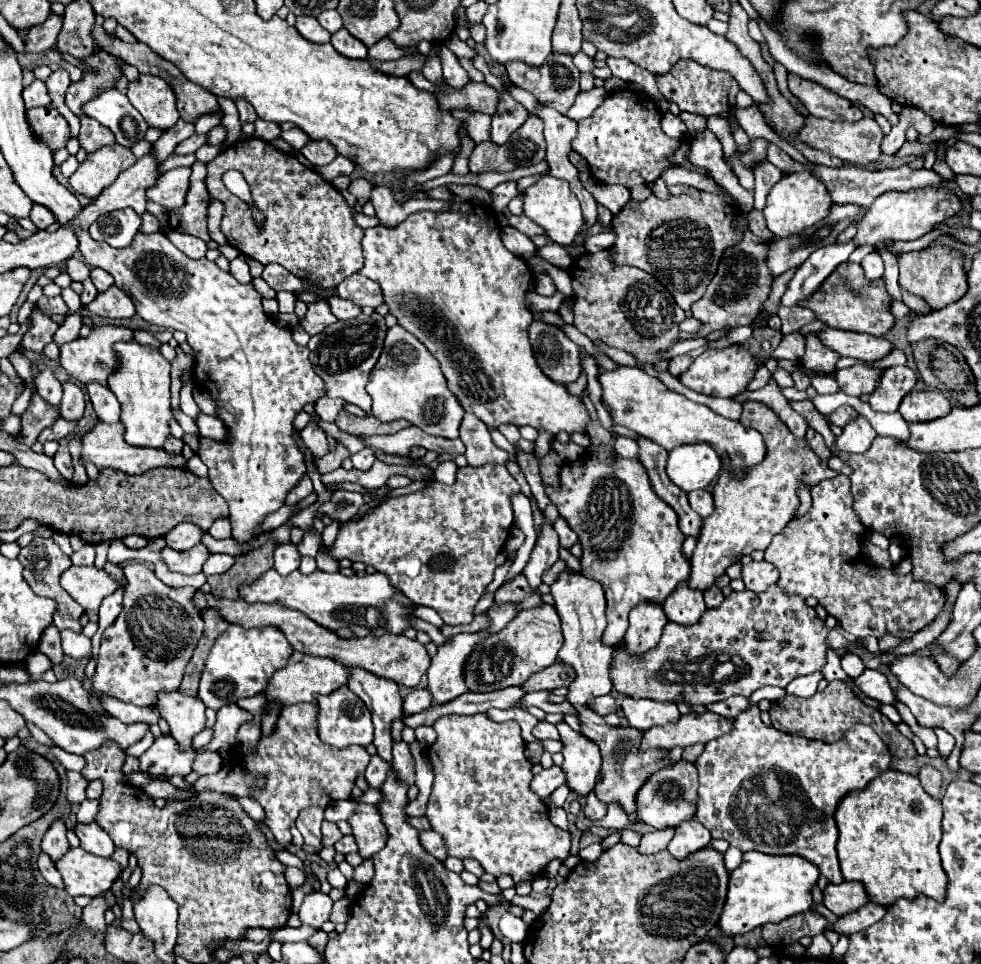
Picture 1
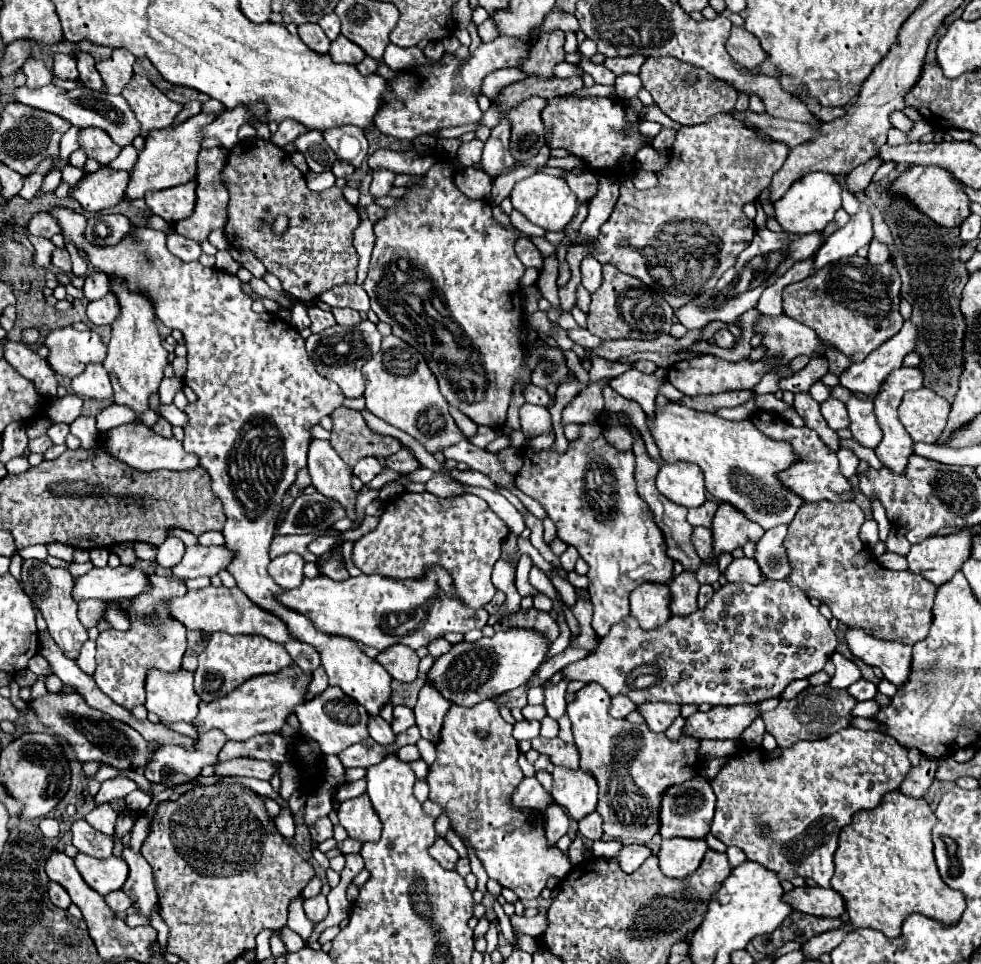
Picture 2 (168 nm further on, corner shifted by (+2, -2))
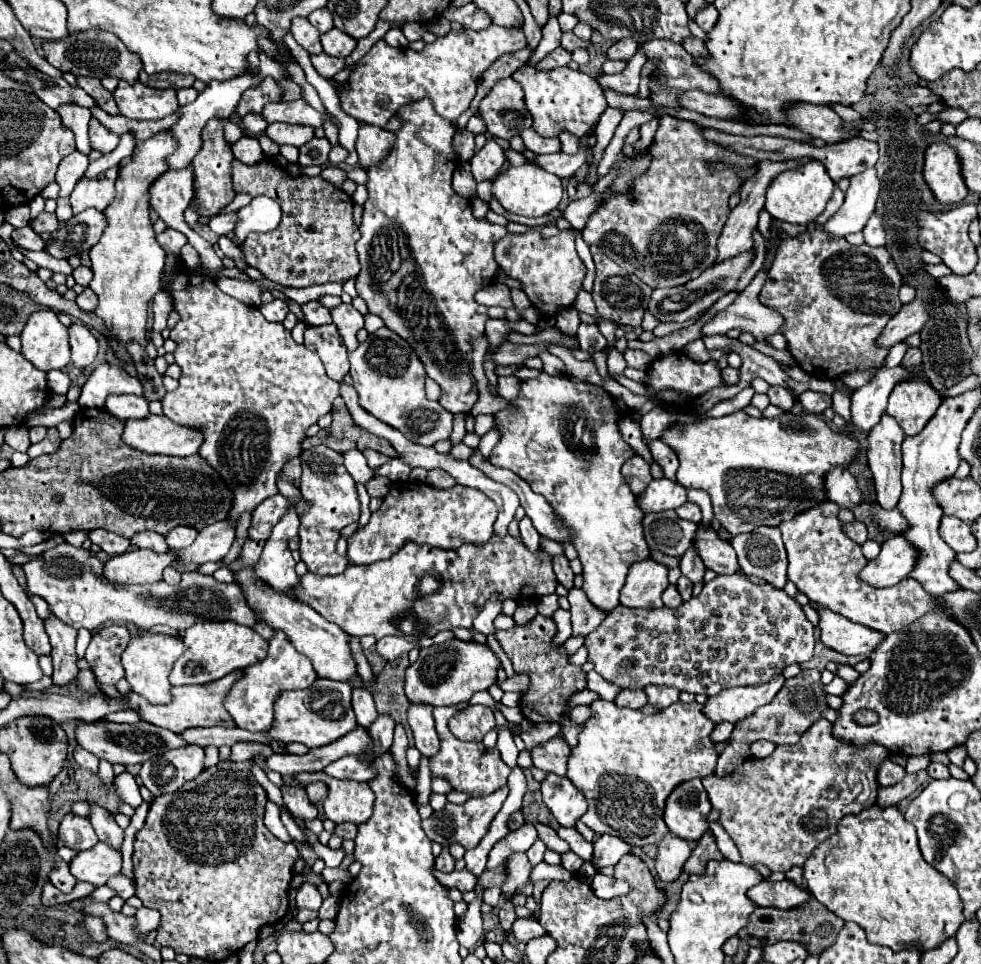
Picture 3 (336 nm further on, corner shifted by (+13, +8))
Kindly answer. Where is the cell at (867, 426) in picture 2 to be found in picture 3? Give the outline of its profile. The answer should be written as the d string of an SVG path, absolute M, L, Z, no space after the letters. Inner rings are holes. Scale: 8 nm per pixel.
M897 366L897 368L883 368L875 372L871 382L855 390L851 396L851 422L861 430L871 430L885 414L887 398L891 390L899 382L913 378L927 380L927 374L923 374L923 366L915 366L915 368Z

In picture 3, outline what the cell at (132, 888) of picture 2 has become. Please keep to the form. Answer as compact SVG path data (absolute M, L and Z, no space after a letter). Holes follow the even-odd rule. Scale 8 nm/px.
M89 802L89 822L95 828L99 840L107 842L113 848L121 848L123 842L123 830L117 826L117 822L113 820L111 814L107 814L107 810L103 810L99 804Z

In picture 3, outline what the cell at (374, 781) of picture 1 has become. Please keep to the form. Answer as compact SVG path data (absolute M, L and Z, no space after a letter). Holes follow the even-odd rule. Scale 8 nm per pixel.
M313 782L313 784L309 784L307 786L307 794L309 794L309 798L311 798L311 802L319 802L319 798L323 798L325 794L327 794L327 786L323 784L323 782Z

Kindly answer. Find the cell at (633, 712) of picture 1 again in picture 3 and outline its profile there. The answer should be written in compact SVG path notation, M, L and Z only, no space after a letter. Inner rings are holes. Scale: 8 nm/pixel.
M647 686L645 688L647 696L649 696L649 704L657 706L657 708L667 708L675 702L679 702L679 690L669 688L669 686Z

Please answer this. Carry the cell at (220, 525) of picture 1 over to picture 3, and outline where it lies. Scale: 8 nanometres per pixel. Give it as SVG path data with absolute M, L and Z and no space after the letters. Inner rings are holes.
M179 526L175 530L171 530L167 536L165 536L165 542L169 548L177 550L177 548L187 548L193 544L197 536L197 530L191 530L189 526Z

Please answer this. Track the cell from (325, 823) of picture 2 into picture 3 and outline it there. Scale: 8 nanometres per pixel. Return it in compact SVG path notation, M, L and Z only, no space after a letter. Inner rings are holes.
M283 784L281 786L283 792L283 802L285 806L299 818L303 818L305 822L317 818L317 808L309 802L307 792L301 784Z

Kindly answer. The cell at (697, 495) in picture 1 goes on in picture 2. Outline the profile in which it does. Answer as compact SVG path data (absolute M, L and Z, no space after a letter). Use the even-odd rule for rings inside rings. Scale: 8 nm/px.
M706 500L706 504L700 504L698 508L690 508L688 510L688 522L692 526L706 526L706 528L710 528L716 510L718 510L718 502Z

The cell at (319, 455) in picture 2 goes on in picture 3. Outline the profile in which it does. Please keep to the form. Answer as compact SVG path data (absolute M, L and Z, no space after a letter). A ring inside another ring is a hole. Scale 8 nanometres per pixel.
M315 446L313 450L301 452L301 494L305 502L309 502L309 508L299 514L301 526L299 526L299 554L301 560L307 564L307 568L319 576L335 576L343 574L343 568L349 566L349 560L345 556L337 554L337 540L341 536L341 530L347 524L353 524L359 520L359 496L355 480L347 474L343 466L343 456L339 452L333 452L327 446Z

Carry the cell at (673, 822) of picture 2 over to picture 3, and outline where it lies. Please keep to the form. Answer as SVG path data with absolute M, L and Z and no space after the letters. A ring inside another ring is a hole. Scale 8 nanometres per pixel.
M687 780L667 798L665 824L675 836L695 842L709 830L709 812L711 802L701 780Z

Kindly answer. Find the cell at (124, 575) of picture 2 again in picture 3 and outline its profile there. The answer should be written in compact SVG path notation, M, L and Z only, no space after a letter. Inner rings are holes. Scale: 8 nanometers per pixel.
M147 548L129 550L111 558L103 570L109 582L121 584L153 584L161 580L161 574L167 566L175 562L175 552L167 550L163 554L155 554Z

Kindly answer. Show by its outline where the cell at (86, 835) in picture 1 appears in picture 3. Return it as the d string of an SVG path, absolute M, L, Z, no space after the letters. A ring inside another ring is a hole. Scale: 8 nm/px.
M69 812L63 816L63 820L59 824L59 842L63 846L69 846L69 848L81 852L81 850L93 848L99 842L99 838L87 818Z

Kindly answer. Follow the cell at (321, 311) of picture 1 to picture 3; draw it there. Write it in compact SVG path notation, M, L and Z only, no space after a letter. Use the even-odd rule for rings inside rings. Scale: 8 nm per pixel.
M307 302L301 308L303 308L307 324L311 324L311 326L331 324L331 314L329 314L329 310L321 302Z

